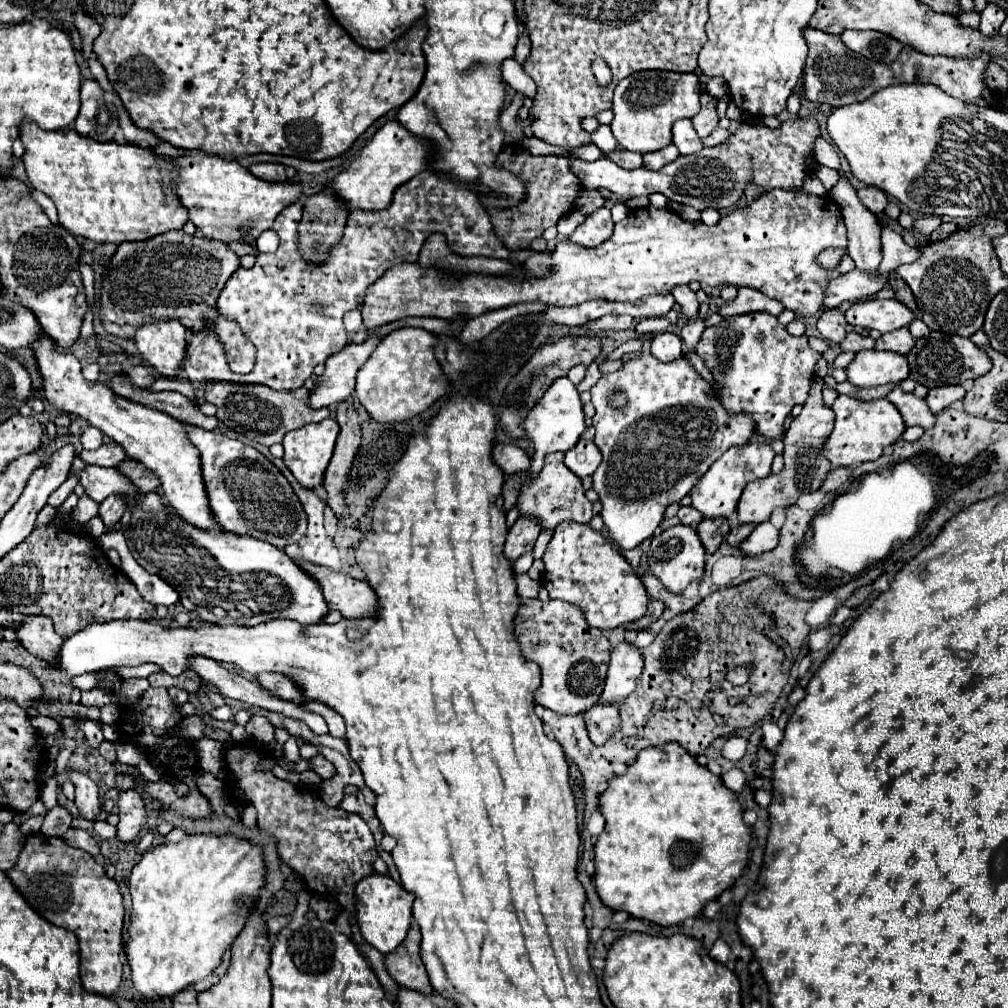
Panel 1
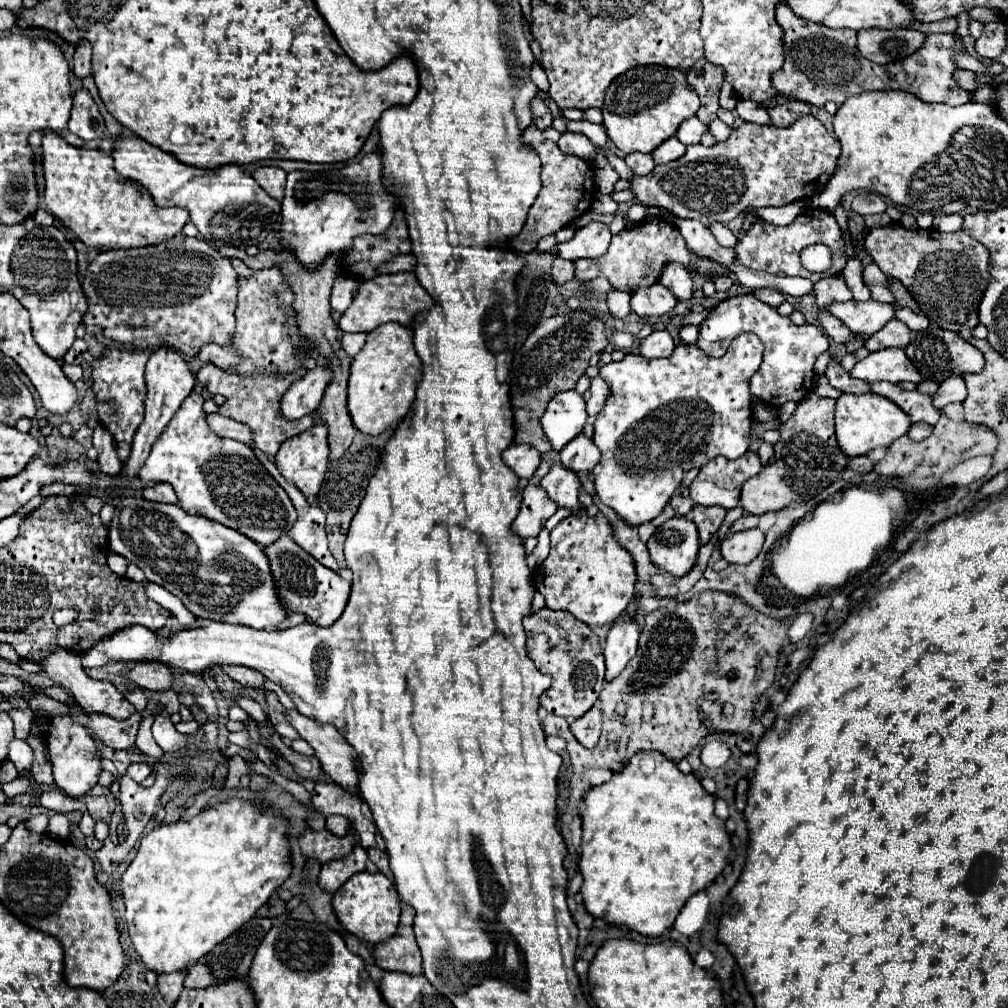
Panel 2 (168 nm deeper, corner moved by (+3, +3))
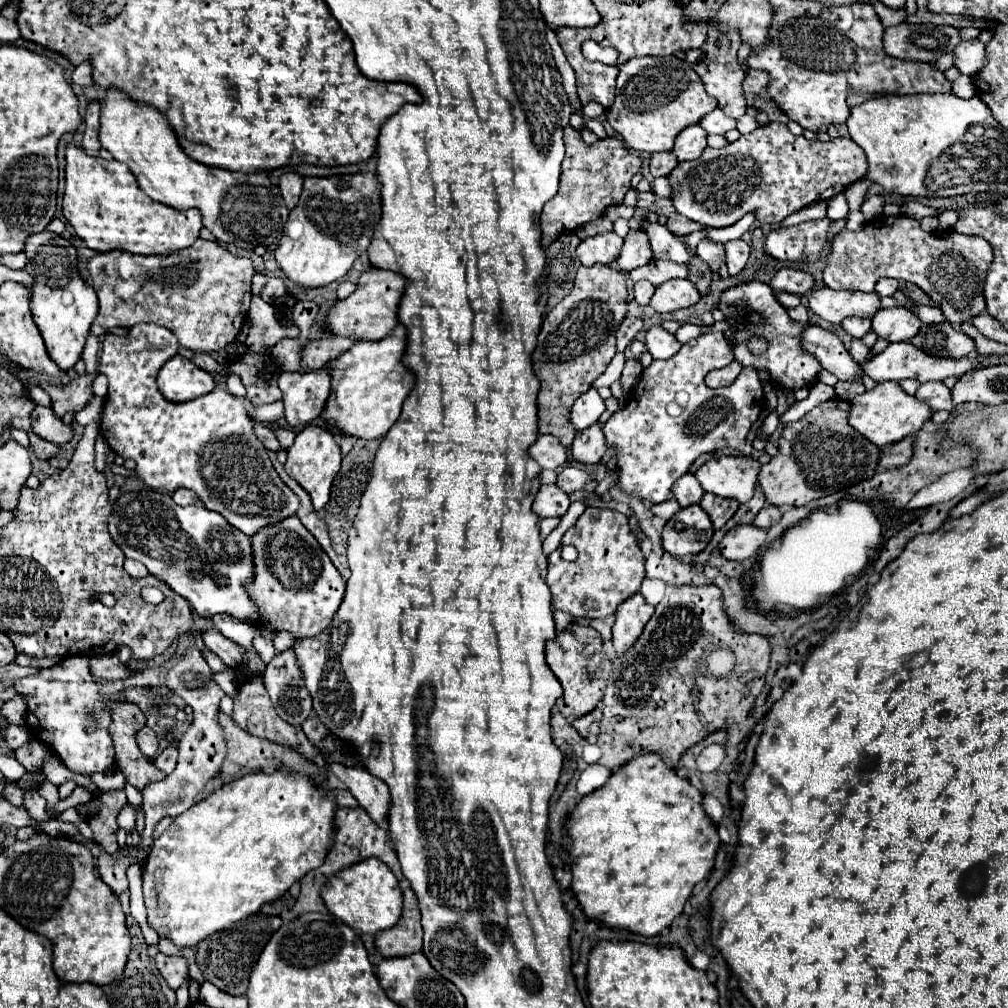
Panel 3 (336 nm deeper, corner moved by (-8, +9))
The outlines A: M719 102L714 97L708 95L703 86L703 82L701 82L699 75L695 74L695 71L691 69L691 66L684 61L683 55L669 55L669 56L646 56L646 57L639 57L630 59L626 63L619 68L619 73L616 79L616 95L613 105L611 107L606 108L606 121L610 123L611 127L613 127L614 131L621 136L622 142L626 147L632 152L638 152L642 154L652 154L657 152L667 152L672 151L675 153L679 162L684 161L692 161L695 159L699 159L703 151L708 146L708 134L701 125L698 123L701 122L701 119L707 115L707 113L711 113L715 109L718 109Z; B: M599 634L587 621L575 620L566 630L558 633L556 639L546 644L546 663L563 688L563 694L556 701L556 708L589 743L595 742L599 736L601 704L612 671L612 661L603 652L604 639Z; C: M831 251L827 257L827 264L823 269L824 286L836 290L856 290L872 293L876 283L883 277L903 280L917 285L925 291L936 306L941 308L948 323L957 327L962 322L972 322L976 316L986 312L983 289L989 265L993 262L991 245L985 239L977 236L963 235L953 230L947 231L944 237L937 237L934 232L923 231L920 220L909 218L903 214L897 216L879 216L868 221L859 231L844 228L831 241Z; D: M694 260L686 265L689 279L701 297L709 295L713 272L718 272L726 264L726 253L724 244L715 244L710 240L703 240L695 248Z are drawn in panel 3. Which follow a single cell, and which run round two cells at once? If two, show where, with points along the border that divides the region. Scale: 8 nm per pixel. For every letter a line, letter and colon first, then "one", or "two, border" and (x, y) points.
A: two, border (697, 124), (690, 124), (674, 139), (672, 150)
B: two, border (600, 705), (574, 718), (570, 722)
C: one
D: two, border (695, 254), (698, 254), (713, 271)

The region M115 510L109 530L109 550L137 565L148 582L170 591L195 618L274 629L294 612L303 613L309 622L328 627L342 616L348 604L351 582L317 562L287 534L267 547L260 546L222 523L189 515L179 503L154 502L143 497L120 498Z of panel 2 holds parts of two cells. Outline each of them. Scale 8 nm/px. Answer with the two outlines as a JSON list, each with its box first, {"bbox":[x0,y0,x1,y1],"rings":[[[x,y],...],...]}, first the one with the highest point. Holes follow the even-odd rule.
[{"bbox":[109,496,290,629],"rings":[[[132,496],[120,498],[115,510],[109,530],[109,550],[137,565],[148,582],[170,591],[195,618],[203,617],[254,629],[274,629],[290,615],[277,592],[265,547],[253,542],[247,535],[241,535],[212,519],[189,515],[179,503],[167,504]]]},{"bbox":[264,534,351,627],"rings":[[[287,534],[268,544],[264,552],[269,557],[279,597],[290,612],[303,613],[309,622],[321,627],[332,625],[342,616],[351,593],[350,581],[342,579],[336,571],[317,562]]]}]

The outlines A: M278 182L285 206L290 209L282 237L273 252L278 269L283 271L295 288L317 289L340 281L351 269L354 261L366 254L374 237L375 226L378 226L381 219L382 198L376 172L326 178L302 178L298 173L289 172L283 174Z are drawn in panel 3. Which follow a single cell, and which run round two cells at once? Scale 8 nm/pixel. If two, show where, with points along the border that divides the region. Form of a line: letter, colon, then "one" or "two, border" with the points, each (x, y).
A: two, border (304, 178), (299, 198), (292, 210)

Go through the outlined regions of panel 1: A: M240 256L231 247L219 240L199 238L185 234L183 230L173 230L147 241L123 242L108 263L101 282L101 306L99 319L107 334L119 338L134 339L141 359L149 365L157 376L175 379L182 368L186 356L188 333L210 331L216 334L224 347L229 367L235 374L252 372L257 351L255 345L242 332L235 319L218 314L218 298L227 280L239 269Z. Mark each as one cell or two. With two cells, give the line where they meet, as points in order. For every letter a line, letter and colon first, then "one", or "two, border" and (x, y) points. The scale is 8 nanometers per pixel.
A: two, border (189, 331), (177, 320), (158, 320), (143, 325), (134, 334), (134, 339)

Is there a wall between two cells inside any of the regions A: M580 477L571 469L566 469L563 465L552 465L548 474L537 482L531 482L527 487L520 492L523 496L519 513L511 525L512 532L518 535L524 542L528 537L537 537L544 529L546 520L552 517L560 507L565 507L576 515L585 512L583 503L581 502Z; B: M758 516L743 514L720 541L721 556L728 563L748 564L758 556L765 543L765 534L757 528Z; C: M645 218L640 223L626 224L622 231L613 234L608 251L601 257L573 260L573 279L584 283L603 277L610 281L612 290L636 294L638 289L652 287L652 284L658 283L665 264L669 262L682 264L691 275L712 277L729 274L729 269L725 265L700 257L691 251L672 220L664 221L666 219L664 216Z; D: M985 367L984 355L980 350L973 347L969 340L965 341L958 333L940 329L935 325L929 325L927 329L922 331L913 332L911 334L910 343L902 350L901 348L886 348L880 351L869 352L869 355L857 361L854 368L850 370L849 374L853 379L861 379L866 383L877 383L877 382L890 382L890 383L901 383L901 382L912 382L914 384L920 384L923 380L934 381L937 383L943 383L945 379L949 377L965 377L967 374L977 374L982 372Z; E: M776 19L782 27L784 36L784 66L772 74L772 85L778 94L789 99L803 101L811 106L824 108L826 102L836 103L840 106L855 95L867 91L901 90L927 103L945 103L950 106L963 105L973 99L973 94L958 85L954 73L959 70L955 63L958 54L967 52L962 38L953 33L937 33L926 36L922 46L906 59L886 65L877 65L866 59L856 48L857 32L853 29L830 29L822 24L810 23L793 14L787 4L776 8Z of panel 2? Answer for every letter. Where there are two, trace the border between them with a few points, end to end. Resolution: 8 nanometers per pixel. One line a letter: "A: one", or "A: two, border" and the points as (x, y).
A: two, border (537, 481), (540, 488), (558, 507)
B: two, border (756, 528), (746, 528), (728, 534)
C: one
D: two, border (903, 350), (913, 365), (923, 379)
E: one

